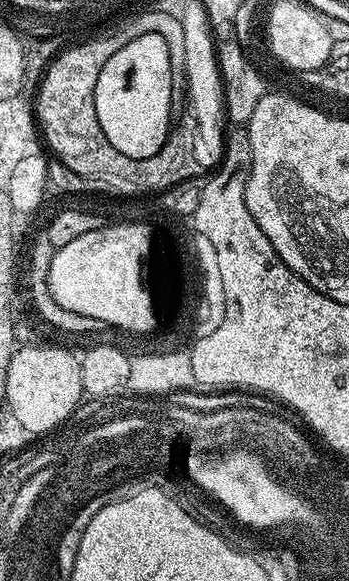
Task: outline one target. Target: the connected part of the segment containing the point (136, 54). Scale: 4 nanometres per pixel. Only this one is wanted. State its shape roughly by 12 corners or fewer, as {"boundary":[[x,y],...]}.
{"boundary":[[139,35],[99,71],[95,115],[135,160],[171,132],[171,59]]}

